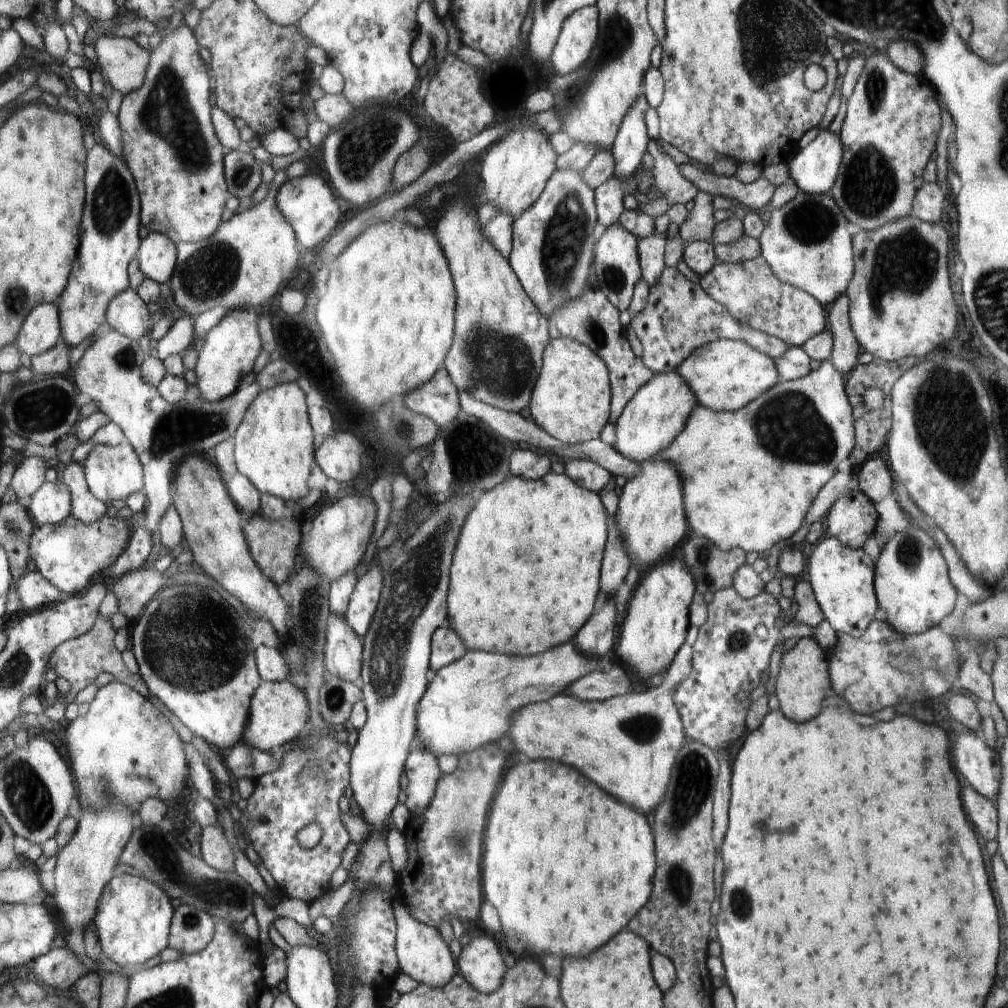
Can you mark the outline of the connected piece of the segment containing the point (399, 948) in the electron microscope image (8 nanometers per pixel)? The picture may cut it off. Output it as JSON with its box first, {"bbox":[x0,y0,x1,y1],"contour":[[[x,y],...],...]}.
{"bbox":[391,900,456,988],"contour":[[[392,900],[391,904],[397,923],[396,951],[397,960],[401,962],[402,973],[407,974],[419,984],[435,988],[442,988],[450,983],[456,975],[456,966],[446,942],[438,934],[439,930],[417,921],[397,900]]]}

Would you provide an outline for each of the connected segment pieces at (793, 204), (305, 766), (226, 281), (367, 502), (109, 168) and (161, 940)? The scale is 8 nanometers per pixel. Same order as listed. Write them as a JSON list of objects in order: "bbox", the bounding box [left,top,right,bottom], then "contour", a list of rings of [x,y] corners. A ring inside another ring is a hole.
[{"bbox":[759,191,854,304],"contour":[[[798,191],[794,199],[780,208],[771,208],[770,220],[759,236],[761,256],[768,261],[770,268],[782,280],[794,285],[804,292],[817,297],[822,304],[830,304],[848,290],[849,282],[854,276],[853,235],[848,232],[849,221],[845,213],[838,208],[830,193],[815,195]]]},{"bbox":[241,725,352,905],"contour":[[[310,725],[306,728],[306,730],[303,732],[305,734],[309,733],[309,738],[305,742],[305,746],[303,744],[300,748],[295,748],[292,752],[288,752],[286,755],[283,756],[282,760],[282,768],[278,770],[274,770],[273,772],[266,773],[265,775],[262,775],[255,781],[255,789],[246,801],[241,802],[242,810],[243,812],[249,817],[249,820],[254,822],[253,830],[250,832],[249,838],[251,841],[252,846],[255,848],[256,852],[260,855],[260,858],[262,858],[262,864],[268,869],[268,872],[272,875],[272,878],[277,882],[276,886],[278,886],[278,890],[282,896],[285,896],[285,898],[300,898],[300,900],[304,900],[308,905],[311,905],[316,898],[320,898],[322,896],[322,892],[326,892],[326,890],[332,890],[331,888],[328,888],[328,884],[330,884],[330,876],[332,876],[332,872],[340,866],[340,858],[342,858],[342,852],[344,852],[344,848],[346,848],[346,844],[350,842],[348,840],[348,831],[344,826],[342,825],[342,822],[340,822],[340,808],[338,808],[338,800],[340,800],[340,796],[342,796],[342,792],[344,792],[344,788],[348,786],[348,776],[350,776],[350,771],[348,770],[348,762],[351,762],[352,760],[352,751],[348,747],[346,743],[338,743],[334,741],[331,737],[327,737],[326,734],[322,734],[319,730],[319,728],[313,728]],[[311,822],[316,822],[316,824],[320,824],[321,828],[324,829],[324,832],[322,832],[322,837],[316,846],[313,848],[303,848],[300,846],[296,839],[296,834],[304,828],[307,824],[310,824]]]},{"bbox":[170,168,298,319],"contour":[[[288,168],[276,173],[264,200],[243,213],[235,213],[209,239],[178,243],[177,268],[170,280],[170,289],[176,306],[184,315],[195,319],[215,306],[229,310],[246,305],[262,306],[264,300],[278,294],[284,280],[294,272],[298,262],[297,235],[278,210],[275,200],[278,189],[288,179]]]},{"bbox":[301,494,376,584],"contour":[[[366,494],[344,495],[342,500],[324,508],[312,520],[312,529],[302,539],[301,549],[305,562],[332,584],[348,575],[360,564],[360,560],[368,548],[372,530],[375,529],[376,511],[373,500],[369,496],[366,498]]]},{"bbox":[56,143,141,348],"contour":[[[96,143],[94,148],[88,152],[84,184],[86,184],[86,202],[84,202],[84,216],[82,216],[82,226],[80,226],[82,242],[78,250],[78,260],[74,260],[72,264],[72,278],[68,280],[62,300],[56,302],[61,322],[61,338],[70,348],[78,346],[84,340],[93,339],[96,336],[96,330],[107,321],[109,303],[121,292],[130,289],[128,264],[131,263],[132,258],[136,257],[136,252],[139,251],[138,246],[141,246],[140,238],[138,238],[141,198],[138,198],[136,181],[125,161]]]},{"bbox":[94,872,172,966],"contour":[[[135,872],[114,877],[105,888],[94,926],[97,928],[105,956],[120,966],[142,966],[142,962],[154,958],[168,946],[172,906],[168,894],[160,888],[153,881]]]}]

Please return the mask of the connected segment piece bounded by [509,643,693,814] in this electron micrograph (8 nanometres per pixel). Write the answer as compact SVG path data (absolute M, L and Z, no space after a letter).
M686 643L669 670L665 672L662 684L657 688L650 687L645 692L625 692L602 702L580 701L560 694L541 703L530 703L512 717L513 726L509 734L516 748L524 752L528 758L550 758L570 764L578 768L584 776L590 776L590 780L594 780L600 788L606 788L606 792L618 796L618 800L622 800L624 804L630 804L632 808L638 808L644 814L654 812L658 804L664 800L676 755L689 740L680 710L674 704L673 692L677 684L686 680L693 672L692 656L693 646Z

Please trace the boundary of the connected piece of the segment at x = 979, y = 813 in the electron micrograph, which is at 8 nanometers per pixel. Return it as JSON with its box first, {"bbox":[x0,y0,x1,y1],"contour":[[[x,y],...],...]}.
{"bbox":[962,786,999,840],"contour":[[[970,786],[962,788],[962,804],[964,804],[964,810],[966,810],[970,822],[980,832],[980,836],[984,840],[996,839],[999,829],[999,818],[995,804],[980,796],[976,789],[974,787],[970,788]]]}

